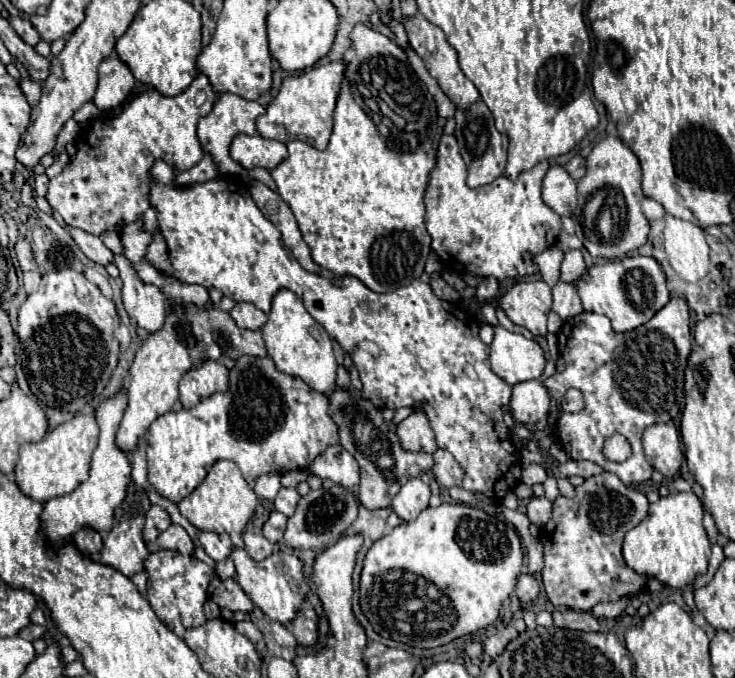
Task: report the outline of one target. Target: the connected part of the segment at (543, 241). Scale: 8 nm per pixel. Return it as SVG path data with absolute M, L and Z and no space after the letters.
M443 135L439 141L439 149L437 149L437 165L431 173L429 187L425 193L425 205L427 205L425 225L433 239L431 249L439 255L443 267L449 271L461 273L461 275L473 273L473 275L481 275L481 277L495 277L499 281L535 273L537 267L531 265L531 261L525 259L525 255L529 255L529 253L537 255L537 245L539 245L539 253L545 251L547 247L551 247L561 229L561 217L541 201L541 181L543 181L547 169L549 169L549 161L541 161L533 169L523 171L517 181L509 181L503 175L487 187L469 189L465 185L467 167L459 155L457 141L453 135Z

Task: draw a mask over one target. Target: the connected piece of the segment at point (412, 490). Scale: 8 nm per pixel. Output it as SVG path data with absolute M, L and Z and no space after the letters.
M409 479L393 499L393 511L401 521L413 521L429 505L429 485L421 479Z

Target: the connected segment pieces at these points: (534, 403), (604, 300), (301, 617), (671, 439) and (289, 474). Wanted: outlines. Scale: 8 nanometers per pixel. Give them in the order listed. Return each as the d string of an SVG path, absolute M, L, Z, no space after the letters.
M541 379L517 383L513 385L509 407L517 423L533 425L549 413L549 391L543 387Z
M625 257L607 263L598 263L575 283L583 309L607 315L615 331L631 331L647 323L667 301L669 291L665 285L665 273L651 257Z
M305 603L299 609L295 621L291 623L291 631L303 647L313 647L319 641L319 617L311 603Z
M657 423L647 427L643 433L643 449L651 467L663 473L663 477L675 477L679 473L683 451L675 425Z
M295 469L295 471L285 471L281 475L281 485L283 487L297 487L301 481L307 479L307 471L305 469Z

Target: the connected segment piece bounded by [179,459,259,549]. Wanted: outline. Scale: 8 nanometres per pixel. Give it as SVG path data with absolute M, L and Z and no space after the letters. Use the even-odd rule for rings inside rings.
M221 459L209 469L203 483L189 497L185 497L179 503L179 511L199 531L219 531L219 533L225 531L231 535L235 547L243 549L245 545L243 545L241 533L243 533L247 521L251 519L257 503L259 503L259 499L253 493L253 489L247 485L247 481L241 477L239 467L233 461Z

